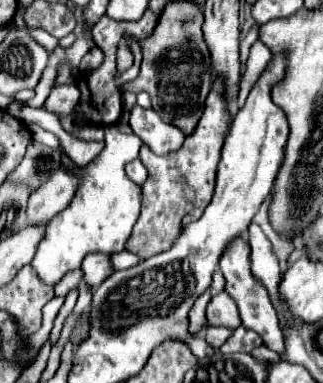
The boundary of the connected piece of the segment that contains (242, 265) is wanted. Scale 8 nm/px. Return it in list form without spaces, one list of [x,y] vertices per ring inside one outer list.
[[[237,238],[237,240],[227,248],[227,252],[223,254],[223,258],[219,260],[219,268],[221,268],[223,278],[225,278],[225,292],[229,292],[231,298],[233,298],[233,300],[237,302],[237,306],[239,306],[239,314],[241,314],[243,326],[255,330],[255,332],[261,336],[264,345],[268,348],[277,352],[277,354],[283,354],[283,352],[285,352],[285,346],[283,334],[279,327],[277,312],[275,312],[275,308],[273,308],[273,302],[271,302],[271,298],[269,298],[267,288],[261,286],[261,282],[255,280],[255,276],[253,276],[253,272],[251,272],[249,250],[247,250],[247,244],[245,244],[241,238]]]

